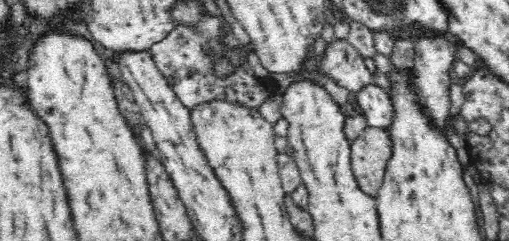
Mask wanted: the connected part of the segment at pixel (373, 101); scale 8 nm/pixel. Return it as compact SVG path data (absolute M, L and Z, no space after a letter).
M373 83L356 93L356 97L363 114L367 117L369 127L393 132L397 110L389 91Z

